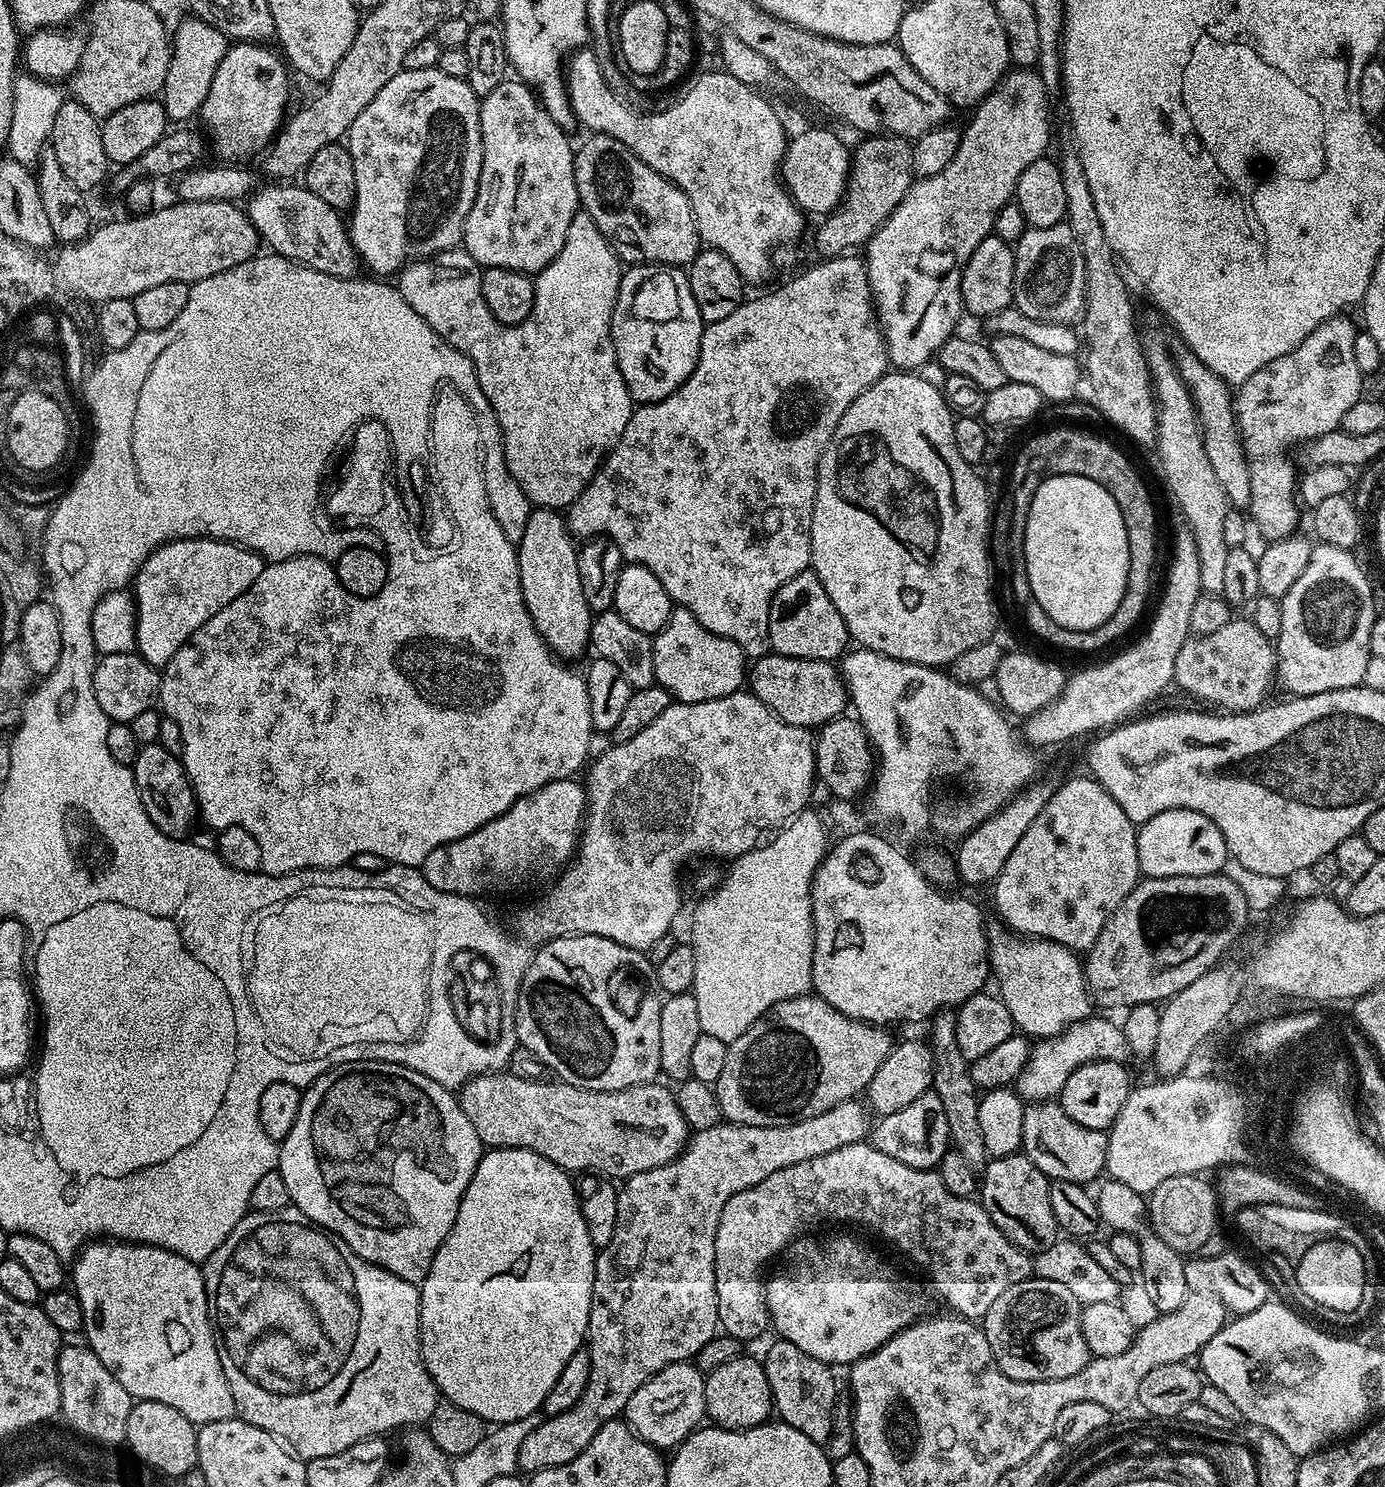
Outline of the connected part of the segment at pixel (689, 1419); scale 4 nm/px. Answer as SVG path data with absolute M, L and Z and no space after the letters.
M695 1363L671 1364L654 1378L650 1378L626 1402L622 1413L629 1428L657 1450L675 1449L690 1433L701 1427L705 1419L704 1381L705 1373L699 1372Z

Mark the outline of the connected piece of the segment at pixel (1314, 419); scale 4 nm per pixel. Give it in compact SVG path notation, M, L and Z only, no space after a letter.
M1347 315L1331 316L1322 326L1318 326L1305 338L1293 352L1262 366L1246 382L1239 385L1234 396L1236 422L1240 425L1240 434L1244 442L1244 453L1250 466L1250 502L1247 511L1254 521L1254 528L1261 532L1265 541L1281 540L1297 531L1296 523L1300 520L1301 509L1298 507L1298 471L1284 457L1292 447L1303 446L1322 434L1337 431L1346 418L1346 410L1354 402L1362 399L1360 392L1364 388L1365 373L1358 370L1354 358L1354 338L1358 331L1348 321Z

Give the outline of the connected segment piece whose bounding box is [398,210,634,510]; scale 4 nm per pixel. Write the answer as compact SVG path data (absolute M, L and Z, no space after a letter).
M583 210L577 212L574 222L570 222L570 230L566 230L566 246L562 246L558 258L554 258L554 262L550 262L550 266L546 266L535 277L534 306L531 314L521 324L503 324L494 318L494 314L490 314L490 306L486 306L486 298L482 298L481 271L480 265L474 262L474 258L470 258L470 254L464 251L463 247L457 246L451 248L449 252L439 252L434 257L409 262L398 273L398 287L402 298L406 298L406 302L410 302L411 308L422 318L426 318L428 325L447 344L454 346L454 350L466 354L466 358L470 358L478 382L482 386L482 394L486 394L492 412L496 415L496 423L500 425L502 430L506 466L510 466L510 474L514 474L514 482L518 482L518 486L522 486L526 498L532 501L533 505L541 508L567 509L586 490L586 486L592 481L601 464L608 459L608 453L620 443L622 434L626 430L626 422L630 422L634 411L634 401L631 394L628 393L628 387L620 373L620 367L616 361L616 351L612 345L612 311L616 305L616 295L620 285L622 261L613 250L612 244L606 242L602 230L598 230L594 218L590 218L590 214Z

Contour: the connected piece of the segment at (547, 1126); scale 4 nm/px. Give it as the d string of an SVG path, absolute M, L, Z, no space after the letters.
M501 1070L465 1082L458 1092L460 1109L478 1130L485 1149L528 1148L569 1174L593 1172L623 1182L634 1174L666 1166L690 1139L675 1095L660 1082L599 1092L546 1081L518 1078Z

